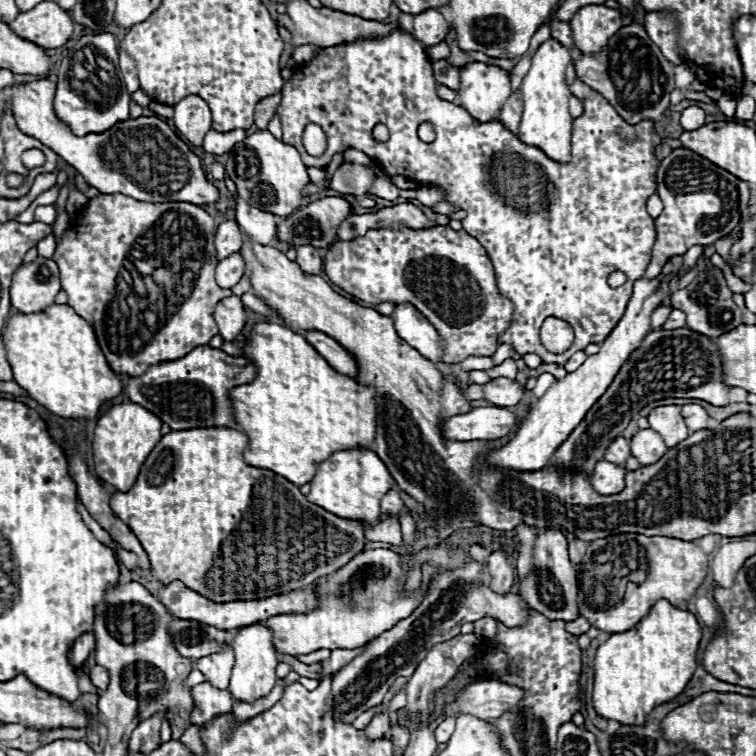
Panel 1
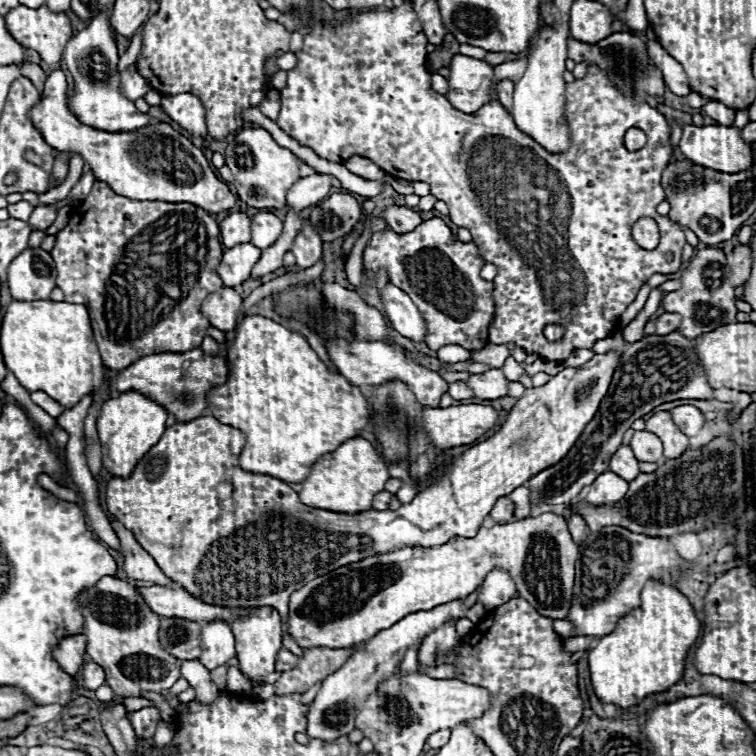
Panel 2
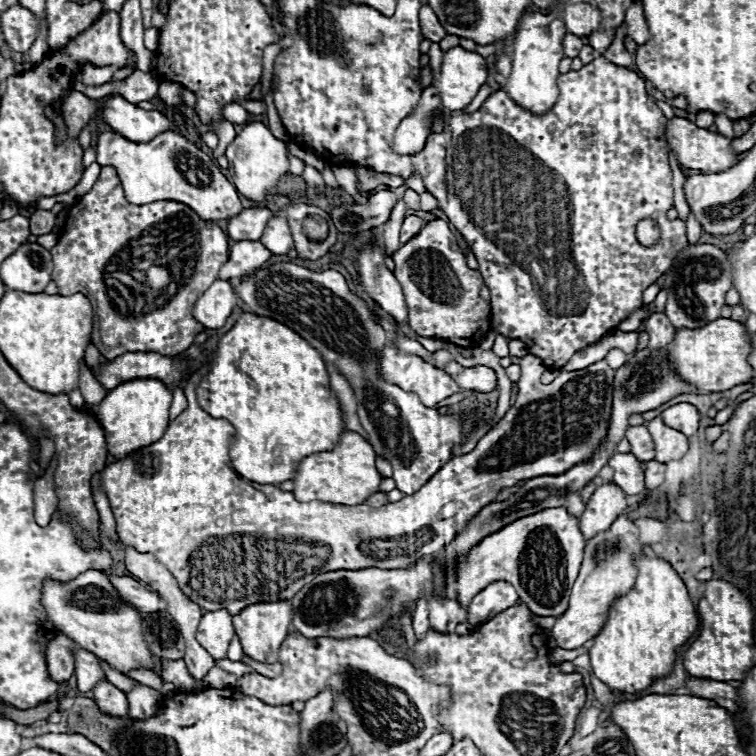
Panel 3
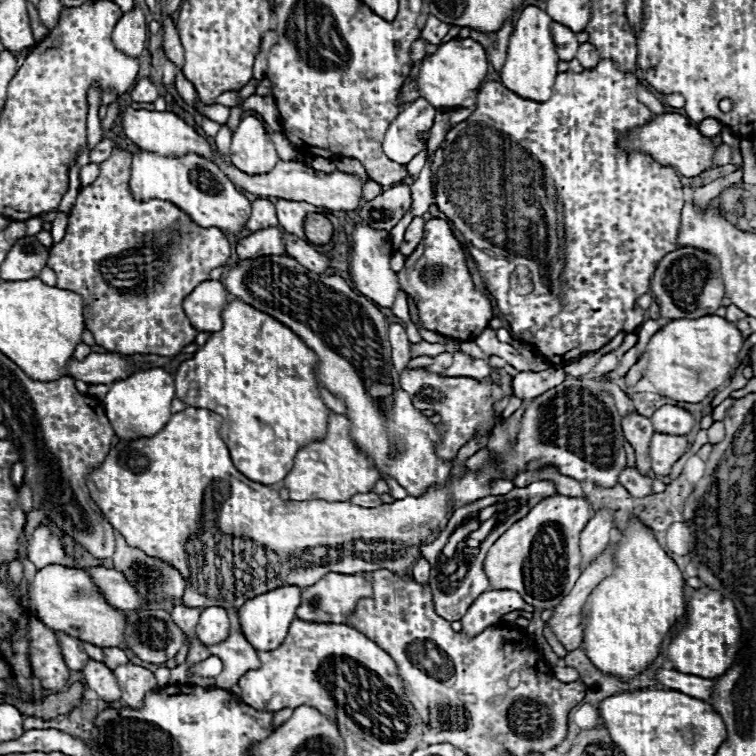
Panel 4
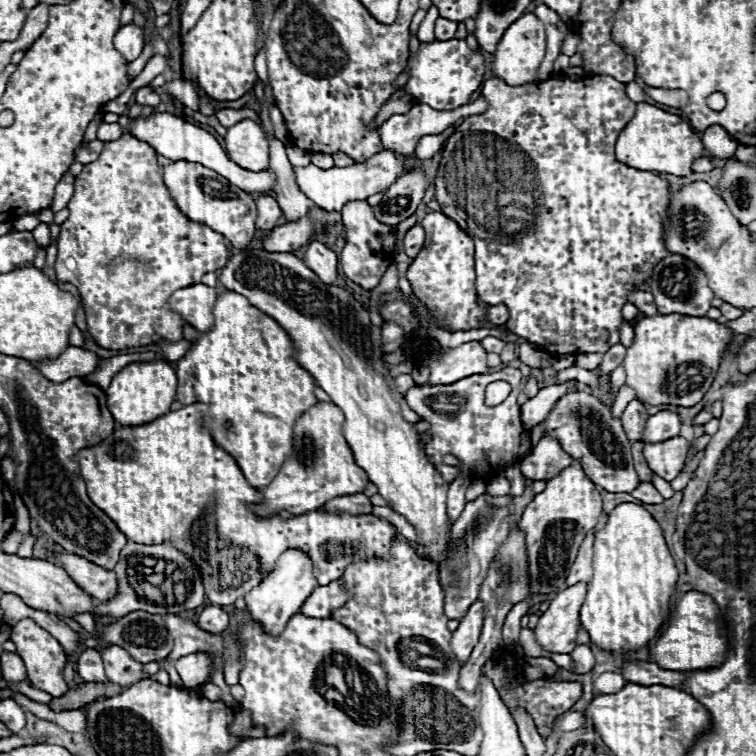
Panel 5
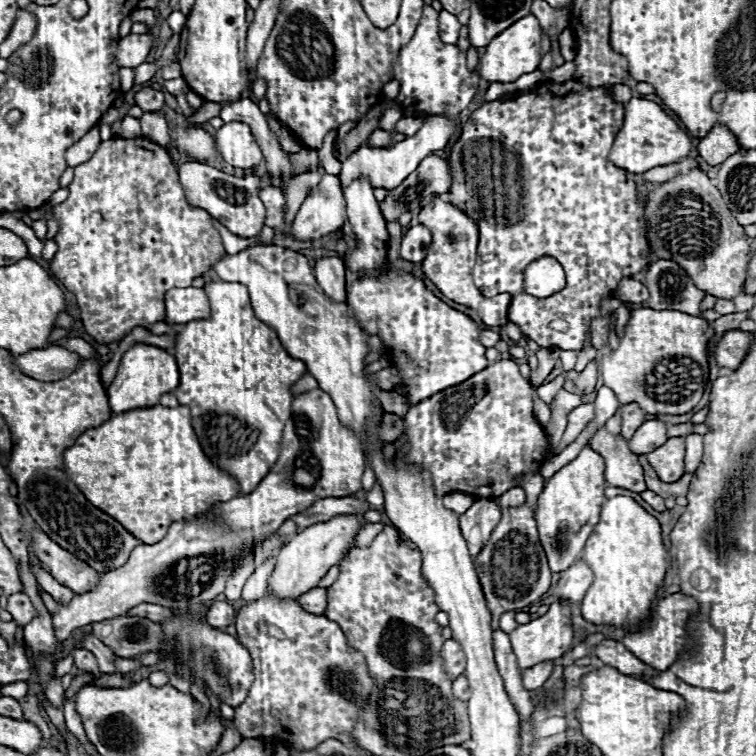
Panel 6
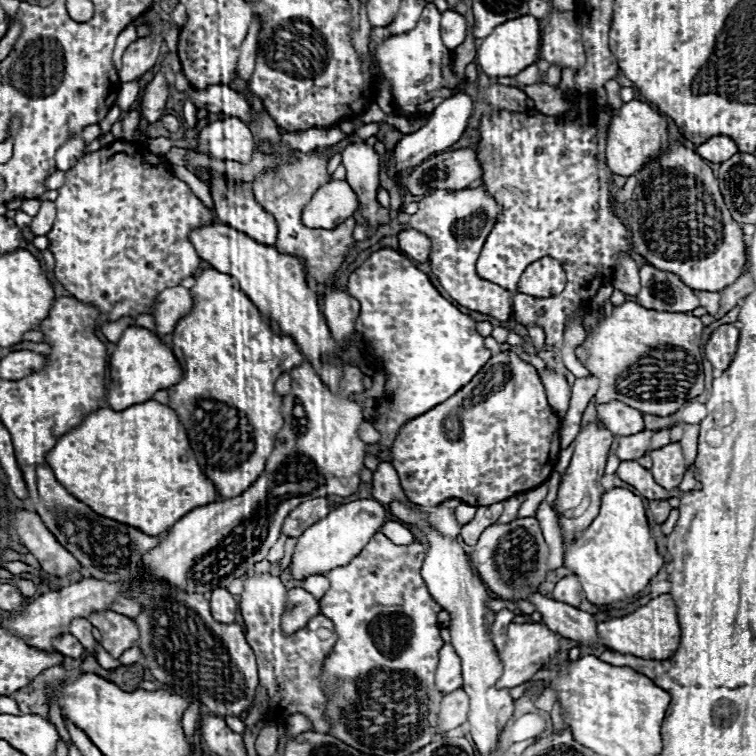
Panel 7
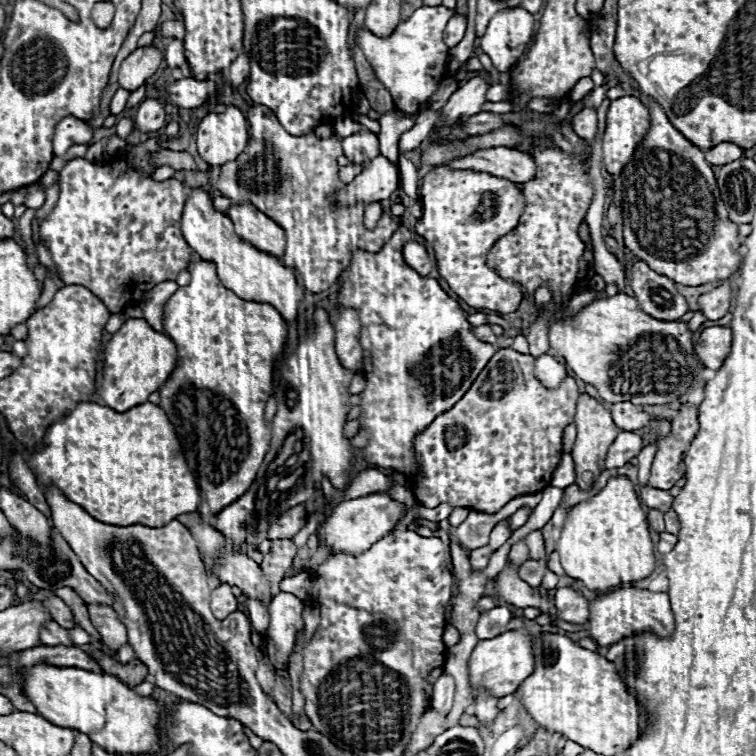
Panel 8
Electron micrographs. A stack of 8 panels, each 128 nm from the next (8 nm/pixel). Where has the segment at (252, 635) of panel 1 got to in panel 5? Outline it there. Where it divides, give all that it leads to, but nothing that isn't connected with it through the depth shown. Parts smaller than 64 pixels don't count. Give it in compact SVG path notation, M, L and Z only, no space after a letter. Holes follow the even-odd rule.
M288 548L272 568L272 572L266 574L266 578L252 588L246 594L246 608L252 618L256 618L268 634L280 634L294 614L300 612L300 606L304 604L304 598L312 594L312 590L318 586L314 576L314 562L308 558L308 554L300 548Z

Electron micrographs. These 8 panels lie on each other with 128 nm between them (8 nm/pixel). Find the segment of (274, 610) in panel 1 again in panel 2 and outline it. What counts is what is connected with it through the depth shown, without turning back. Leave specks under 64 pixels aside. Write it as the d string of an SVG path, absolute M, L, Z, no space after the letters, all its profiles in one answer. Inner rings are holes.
M150 586L150 588L136 588L144 602L150 606L152 612L166 616L166 618L184 618L194 622L210 622L212 618L236 620L242 618L250 608L244 610L228 610L222 606L204 604L198 598L192 598L184 588L164 588L164 586Z

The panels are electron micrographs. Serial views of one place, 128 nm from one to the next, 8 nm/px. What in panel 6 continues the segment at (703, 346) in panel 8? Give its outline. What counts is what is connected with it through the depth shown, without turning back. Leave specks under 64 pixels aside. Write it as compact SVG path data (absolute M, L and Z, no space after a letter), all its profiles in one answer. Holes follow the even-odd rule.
M728 330L724 332L722 340L716 344L714 348L714 360L718 362L720 368L738 368L740 362L744 360L748 348L752 342L752 334L750 332L742 332L742 330Z

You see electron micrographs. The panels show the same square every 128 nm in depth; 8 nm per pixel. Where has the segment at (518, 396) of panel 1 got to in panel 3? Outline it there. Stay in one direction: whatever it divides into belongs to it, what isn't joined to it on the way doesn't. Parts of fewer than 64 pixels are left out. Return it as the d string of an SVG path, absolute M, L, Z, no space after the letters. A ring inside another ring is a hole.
M470 366L470 368L464 368L460 374L454 374L452 378L464 390L492 392L496 388L496 374L488 366Z

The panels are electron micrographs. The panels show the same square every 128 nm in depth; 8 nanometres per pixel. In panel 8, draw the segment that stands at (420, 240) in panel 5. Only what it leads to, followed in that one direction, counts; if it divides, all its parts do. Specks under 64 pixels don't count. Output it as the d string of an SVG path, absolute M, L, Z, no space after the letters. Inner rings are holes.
M408 242L404 246L404 260L410 268L414 268L420 276L428 276L434 268L432 258L428 254L428 248L420 242Z

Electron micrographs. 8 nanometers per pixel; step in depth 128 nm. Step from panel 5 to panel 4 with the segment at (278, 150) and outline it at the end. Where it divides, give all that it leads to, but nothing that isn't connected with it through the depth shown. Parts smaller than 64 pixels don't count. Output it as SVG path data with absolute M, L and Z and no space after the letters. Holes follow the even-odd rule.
M276 198L274 204L276 204L280 226L286 232L296 234L300 238L306 238L304 236L304 220L306 220L306 216L312 214L312 212L316 212L316 214L324 214L326 212L324 208L318 208L318 206L312 206L312 204L306 204L306 202L286 200L286 198Z

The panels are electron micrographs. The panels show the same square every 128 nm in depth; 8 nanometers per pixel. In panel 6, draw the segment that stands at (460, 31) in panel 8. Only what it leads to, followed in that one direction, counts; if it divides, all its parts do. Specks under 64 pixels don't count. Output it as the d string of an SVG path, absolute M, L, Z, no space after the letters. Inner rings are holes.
M446 10L440 12L440 38L444 44L456 44L460 28L462 24L456 20L454 14L448 14Z

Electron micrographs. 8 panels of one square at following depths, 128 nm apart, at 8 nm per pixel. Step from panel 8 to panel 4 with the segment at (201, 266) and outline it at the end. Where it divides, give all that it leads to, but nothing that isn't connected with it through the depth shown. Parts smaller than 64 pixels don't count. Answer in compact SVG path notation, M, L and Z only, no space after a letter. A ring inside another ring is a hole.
M232 300L222 310L222 330L212 332L198 352L180 364L176 372L176 396L188 406L214 410L224 418L220 436L226 442L234 466L252 482L272 486L284 480L292 470L296 452L312 440L324 438L328 424L328 408L318 396L314 378L316 354L304 342L272 316L248 306L242 300Z

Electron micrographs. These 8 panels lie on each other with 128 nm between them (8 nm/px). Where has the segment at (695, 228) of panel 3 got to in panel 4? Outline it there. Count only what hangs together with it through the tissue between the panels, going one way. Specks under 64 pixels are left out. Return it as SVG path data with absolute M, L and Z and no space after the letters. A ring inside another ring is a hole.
M739 169L714 180L710 184L695 189L692 203L698 209L705 208L709 204L710 200L712 200L711 197L719 195L724 187L742 181L742 176L743 172L741 169Z

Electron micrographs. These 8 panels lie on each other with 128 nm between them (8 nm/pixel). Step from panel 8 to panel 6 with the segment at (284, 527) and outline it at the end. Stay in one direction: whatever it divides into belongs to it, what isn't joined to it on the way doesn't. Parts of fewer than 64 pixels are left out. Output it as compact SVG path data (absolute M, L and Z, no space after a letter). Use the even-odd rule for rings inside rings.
M346 496L346 498L324 498L324 500L318 500L314 502L310 508L306 508L304 512L300 514L294 514L292 516L292 522L304 530L312 524L318 524L318 522L326 522L334 516L340 516L340 514L364 514L366 512L366 504L352 498L352 496Z

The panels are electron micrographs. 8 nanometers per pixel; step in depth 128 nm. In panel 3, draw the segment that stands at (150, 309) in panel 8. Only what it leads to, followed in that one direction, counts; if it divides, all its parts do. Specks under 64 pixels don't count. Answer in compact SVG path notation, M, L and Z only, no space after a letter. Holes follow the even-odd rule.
M216 280L198 296L192 314L204 328L222 328L232 314L236 302L238 296L230 282Z

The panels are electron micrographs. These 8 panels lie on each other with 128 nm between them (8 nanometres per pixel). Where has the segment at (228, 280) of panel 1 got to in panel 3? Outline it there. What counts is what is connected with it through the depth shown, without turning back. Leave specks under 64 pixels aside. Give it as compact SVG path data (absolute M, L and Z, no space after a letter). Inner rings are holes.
M240 240L230 246L230 258L220 268L220 280L240 278L270 260L272 252L260 240Z

